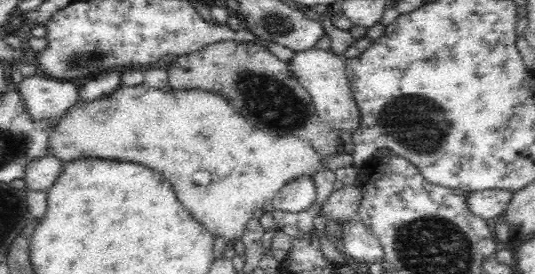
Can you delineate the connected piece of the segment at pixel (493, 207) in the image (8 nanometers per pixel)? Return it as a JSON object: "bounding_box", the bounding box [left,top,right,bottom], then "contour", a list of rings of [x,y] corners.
{"bounding_box":[467,190,513,220],"contour":[[[477,190],[467,193],[469,209],[475,216],[481,216],[483,220],[499,217],[510,203],[513,190]]]}

